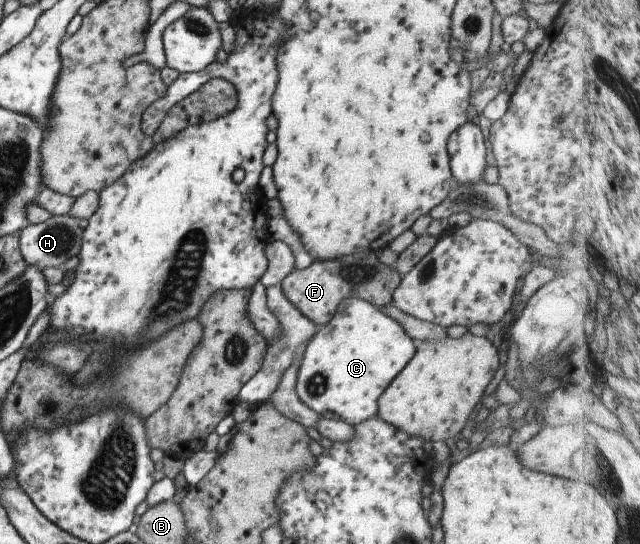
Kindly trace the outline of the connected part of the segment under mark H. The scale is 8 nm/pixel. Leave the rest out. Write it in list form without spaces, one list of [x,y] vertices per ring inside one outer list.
[[[51,215],[45,222],[26,224],[18,230],[18,251],[26,266],[35,266],[37,270],[41,271],[51,266],[66,268],[68,266],[65,266],[65,261],[79,254],[82,232],[83,224],[71,218],[71,215]]]

